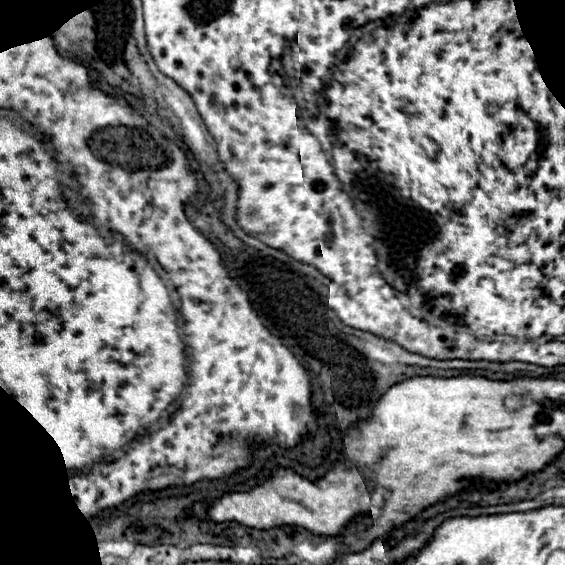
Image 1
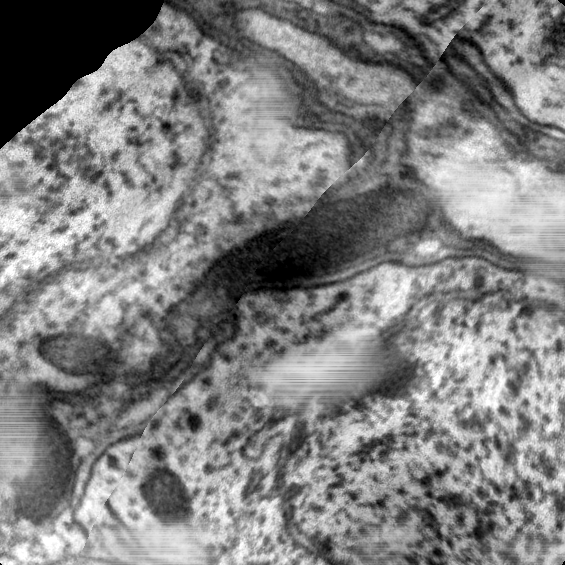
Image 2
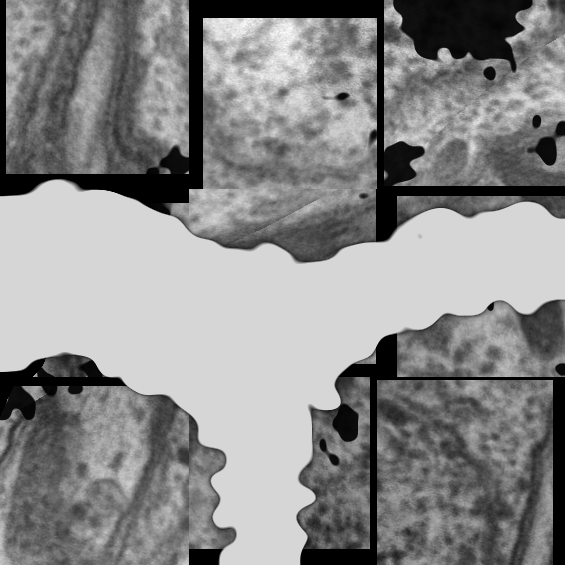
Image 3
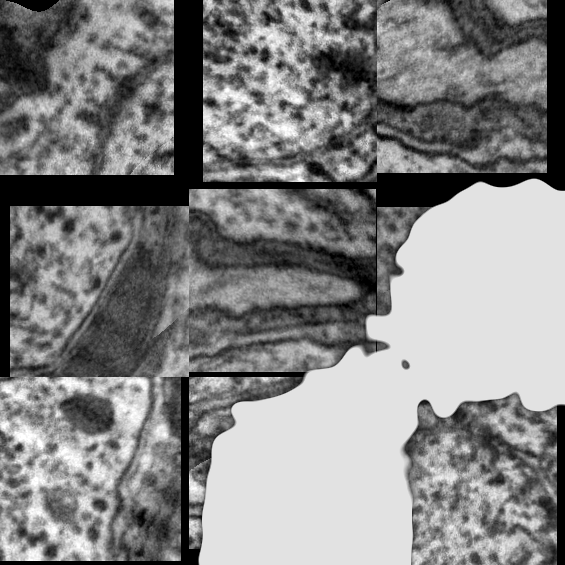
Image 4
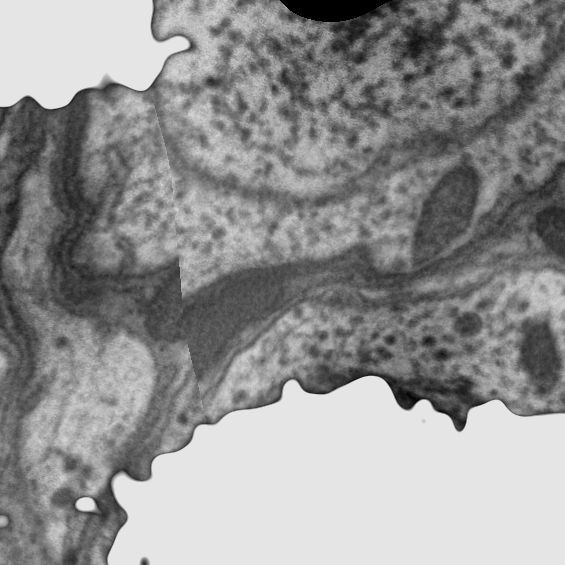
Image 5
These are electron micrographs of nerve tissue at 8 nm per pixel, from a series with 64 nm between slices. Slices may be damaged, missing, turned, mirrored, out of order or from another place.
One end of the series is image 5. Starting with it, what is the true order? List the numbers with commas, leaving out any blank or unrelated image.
5, 1, 2, 3, 4

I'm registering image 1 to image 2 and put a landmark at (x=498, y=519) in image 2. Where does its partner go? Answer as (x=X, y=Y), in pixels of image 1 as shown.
(x=553, y=158)

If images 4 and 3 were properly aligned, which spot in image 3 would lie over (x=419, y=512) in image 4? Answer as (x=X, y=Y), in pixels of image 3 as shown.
(x=393, y=553)

